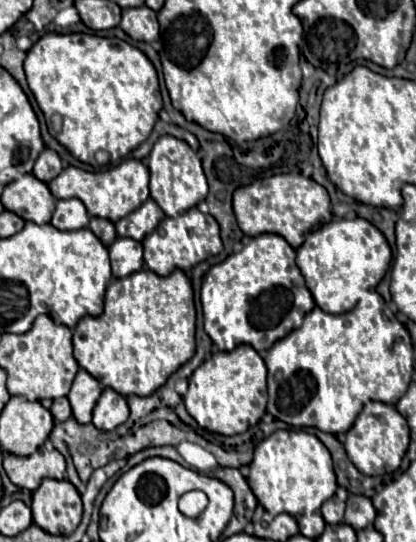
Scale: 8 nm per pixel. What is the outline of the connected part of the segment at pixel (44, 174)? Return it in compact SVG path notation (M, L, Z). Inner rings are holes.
M45 147L45 151L43 151L43 153L37 157L37 161L35 161L33 175L35 175L37 179L41 179L43 183L49 183L53 177L57 177L57 175L61 173L61 169L63 169L61 157L59 157L53 149Z

